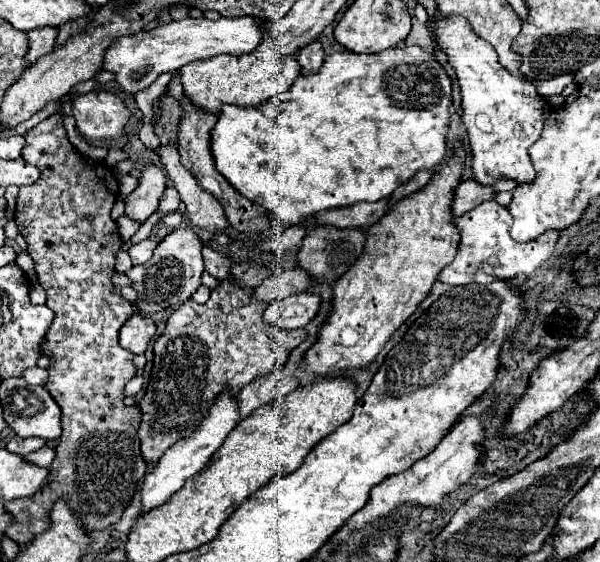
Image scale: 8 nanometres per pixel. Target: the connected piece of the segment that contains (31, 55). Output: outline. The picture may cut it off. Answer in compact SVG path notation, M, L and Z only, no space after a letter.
M43 28L43 30L33 30L27 34L29 38L29 50L27 50L27 66L35 64L41 56L53 52L55 48L55 38L57 38L57 28Z

